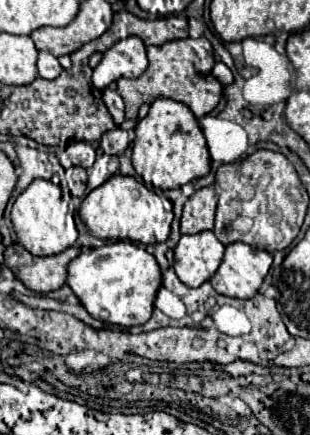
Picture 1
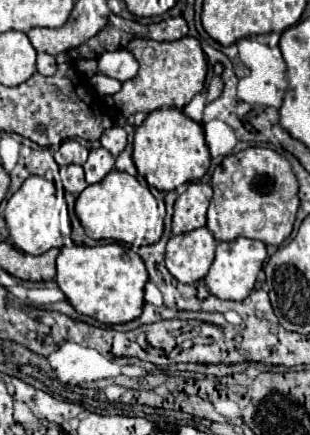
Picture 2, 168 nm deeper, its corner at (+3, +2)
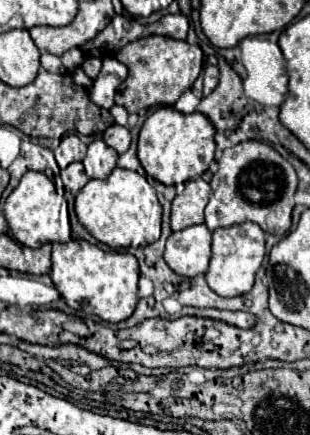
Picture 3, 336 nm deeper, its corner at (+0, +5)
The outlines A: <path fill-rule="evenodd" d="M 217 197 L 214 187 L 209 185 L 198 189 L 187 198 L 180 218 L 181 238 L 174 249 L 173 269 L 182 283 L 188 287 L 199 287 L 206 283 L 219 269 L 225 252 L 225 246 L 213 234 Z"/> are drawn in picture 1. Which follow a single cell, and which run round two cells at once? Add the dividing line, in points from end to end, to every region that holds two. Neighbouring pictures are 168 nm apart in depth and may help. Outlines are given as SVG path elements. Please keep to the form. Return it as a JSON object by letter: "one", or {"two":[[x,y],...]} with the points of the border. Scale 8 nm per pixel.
{"A":{"two":[[211,230],[207,229],[195,233],[182,234]]}}

